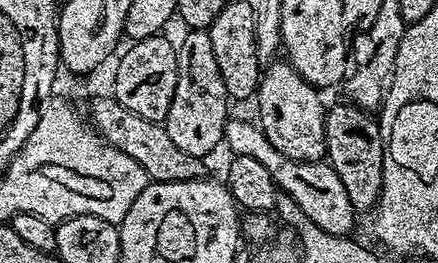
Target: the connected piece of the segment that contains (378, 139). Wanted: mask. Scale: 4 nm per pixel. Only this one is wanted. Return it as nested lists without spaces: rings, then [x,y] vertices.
[[[341,102],[330,104],[326,110],[326,155],[336,178],[344,182],[348,190],[348,202],[352,202],[355,213],[373,213],[378,207],[384,178],[384,132],[379,121],[371,113],[355,104]]]

